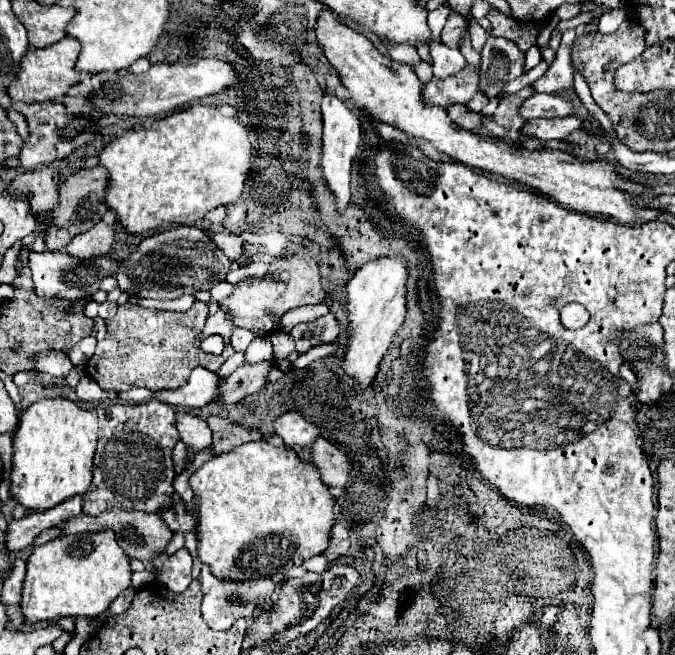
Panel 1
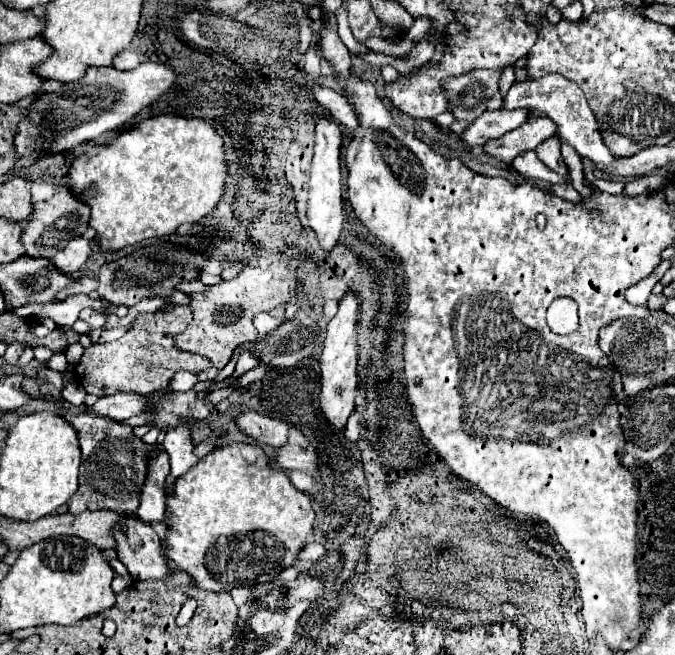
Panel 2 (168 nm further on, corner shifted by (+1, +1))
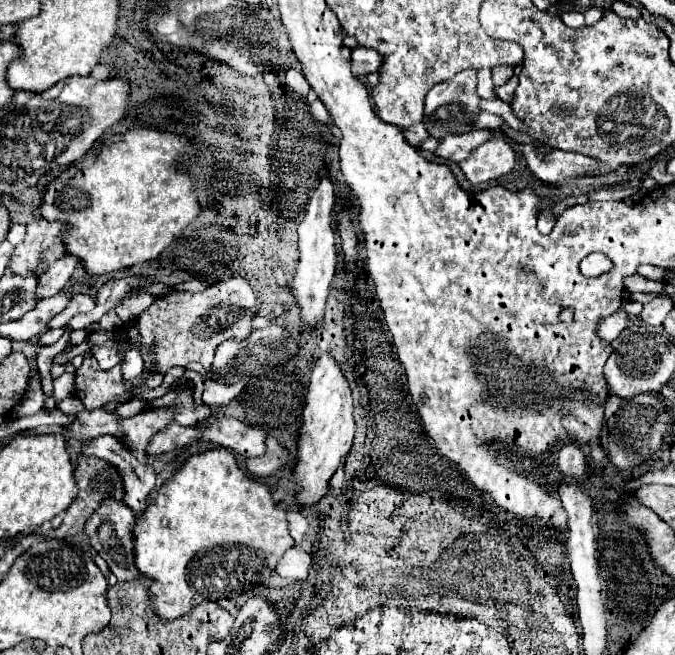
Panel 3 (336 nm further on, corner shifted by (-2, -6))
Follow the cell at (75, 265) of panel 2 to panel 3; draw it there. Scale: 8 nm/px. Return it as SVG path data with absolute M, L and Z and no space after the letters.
M65 255L57 263L53 263L51 267L47 267L47 271L39 279L37 297L39 299L45 299L45 297L57 295L69 283L71 275L75 273L75 269L79 265L81 265L79 259L73 259L73 255Z

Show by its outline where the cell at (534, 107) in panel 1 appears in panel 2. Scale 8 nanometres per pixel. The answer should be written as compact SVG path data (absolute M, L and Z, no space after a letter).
M486 110L478 120L474 120L474 124L470 124L460 134L460 138L468 148L482 146L482 144L486 144L486 140L498 138L498 136L518 128L518 124L524 124L526 118L528 118L528 112L502 112L502 110L490 112L490 110Z

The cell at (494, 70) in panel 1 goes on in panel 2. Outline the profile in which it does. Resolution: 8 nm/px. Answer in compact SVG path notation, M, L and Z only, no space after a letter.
M474 70L470 74L442 80L440 86L448 100L448 112L452 112L456 120L474 122L482 114L482 102L486 102L494 92L498 92L498 80L500 80L500 70Z

